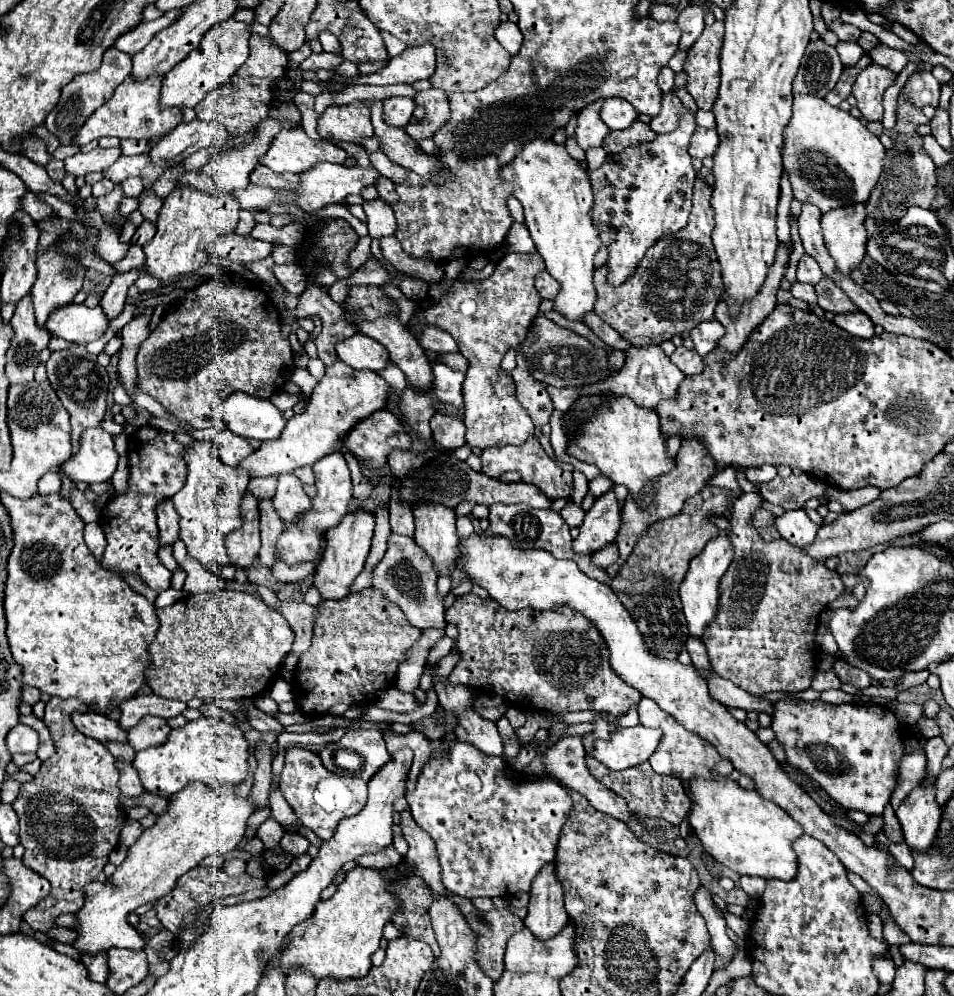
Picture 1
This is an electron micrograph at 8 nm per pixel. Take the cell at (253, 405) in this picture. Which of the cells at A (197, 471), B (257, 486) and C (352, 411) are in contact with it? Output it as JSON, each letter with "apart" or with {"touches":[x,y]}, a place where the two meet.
{"A":"apart","B":"apart","C":{"touches":[279,435]}}

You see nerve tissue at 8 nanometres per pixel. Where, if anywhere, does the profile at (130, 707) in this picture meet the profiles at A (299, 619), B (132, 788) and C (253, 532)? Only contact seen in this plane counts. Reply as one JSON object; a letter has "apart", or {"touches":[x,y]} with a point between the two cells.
{"A":"apart","B":"apart","C":"apart"}

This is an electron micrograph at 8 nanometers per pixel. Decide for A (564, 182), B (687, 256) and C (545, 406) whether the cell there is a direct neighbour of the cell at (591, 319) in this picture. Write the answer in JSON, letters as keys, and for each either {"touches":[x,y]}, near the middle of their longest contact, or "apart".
{"A":{"touches":[587,314]},"B":{"touches":[613,328]},"C":"apart"}

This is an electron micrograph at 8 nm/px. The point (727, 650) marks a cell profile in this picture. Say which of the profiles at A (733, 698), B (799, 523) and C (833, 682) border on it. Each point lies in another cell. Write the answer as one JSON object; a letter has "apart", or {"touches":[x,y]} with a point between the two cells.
{"A":{"touches":[737,685]},"B":{"touches":[791,543]},"C":{"touches":[813,677]}}

